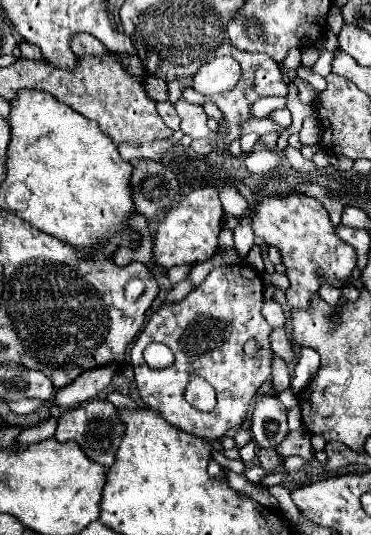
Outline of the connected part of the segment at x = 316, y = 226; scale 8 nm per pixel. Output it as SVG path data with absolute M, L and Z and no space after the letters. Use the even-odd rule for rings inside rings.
M291 195L287 199L263 197L257 213L253 213L255 237L279 249L283 265L287 269L289 289L285 291L287 303L293 309L307 309L311 297L319 293L321 279L327 279L331 287L343 289L349 285L351 271L355 269L355 249L341 241L335 233L335 225L329 219L325 207L311 197Z

